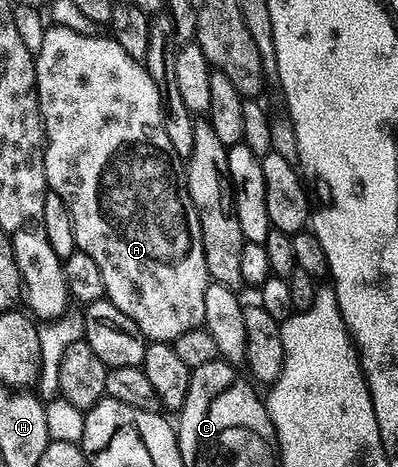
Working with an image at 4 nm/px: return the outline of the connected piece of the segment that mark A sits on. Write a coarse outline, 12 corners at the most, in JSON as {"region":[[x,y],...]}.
{"region":[[111,35],[34,53],[44,166],[149,342],[210,284],[159,89]]}

